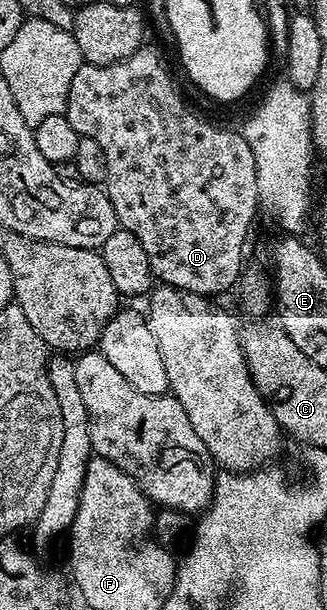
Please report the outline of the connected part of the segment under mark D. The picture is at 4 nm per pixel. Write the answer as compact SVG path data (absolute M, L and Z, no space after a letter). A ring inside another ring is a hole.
M151 45L140 47L130 57L114 65L94 65L83 62L70 83L66 114L70 125L74 125L74 129L80 136L98 141L98 145L102 145L102 153L106 153L106 173L108 174L106 190L108 200L114 205L114 218L123 230L134 233L134 237L142 241L142 249L146 249L146 257L150 257L150 269L153 276L161 284L177 287L179 291L189 291L195 295L217 297L216 295L230 290L231 287L233 290L242 275L240 266L244 263L244 242L247 241L248 230L256 219L256 207L261 206L254 153L248 142L244 140L243 134L239 130L231 131L228 127L215 127L210 120L203 119L180 96L180 91L176 88L176 79L168 72L168 63L164 60L163 53Z

